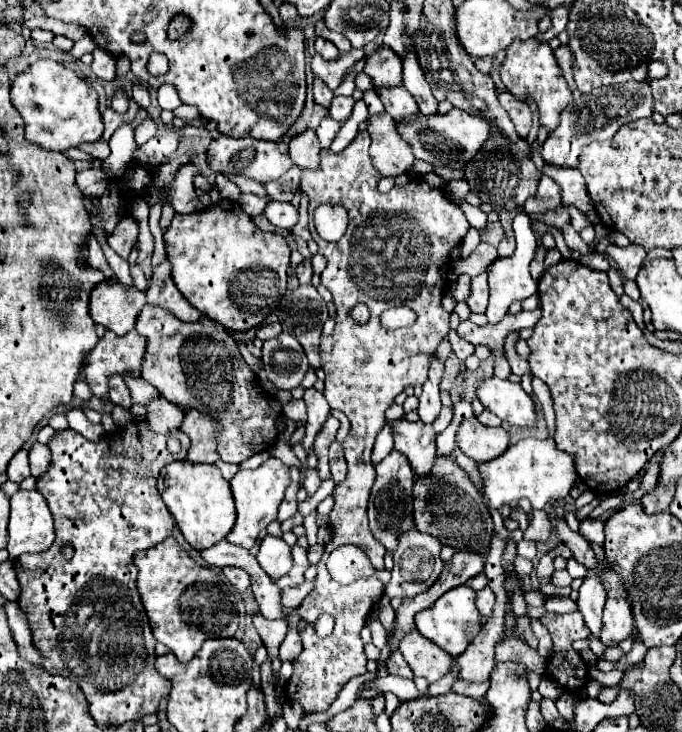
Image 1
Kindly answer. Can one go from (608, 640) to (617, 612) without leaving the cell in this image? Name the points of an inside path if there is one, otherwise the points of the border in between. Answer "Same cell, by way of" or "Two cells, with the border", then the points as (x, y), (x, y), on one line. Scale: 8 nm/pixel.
Same cell, by way of (618, 627)

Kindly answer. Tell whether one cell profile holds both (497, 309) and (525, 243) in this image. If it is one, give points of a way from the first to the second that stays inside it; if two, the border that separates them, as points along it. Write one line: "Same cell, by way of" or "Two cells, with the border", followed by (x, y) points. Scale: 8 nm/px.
Same cell, by way of (517, 276)

